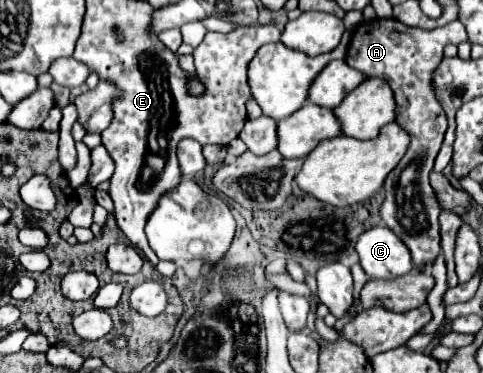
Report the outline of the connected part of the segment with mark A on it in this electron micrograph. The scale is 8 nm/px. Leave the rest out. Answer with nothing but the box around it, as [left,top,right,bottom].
[346,19,466,271]

